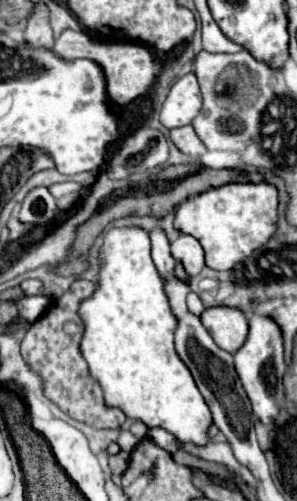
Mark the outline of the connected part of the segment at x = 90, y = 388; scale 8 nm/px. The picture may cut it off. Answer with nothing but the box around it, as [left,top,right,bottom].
[22,281,126,429]

